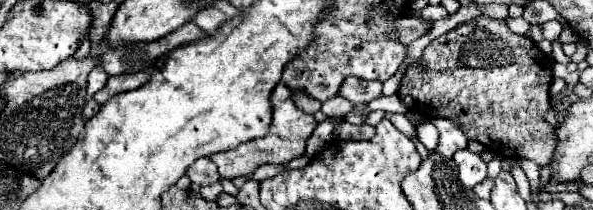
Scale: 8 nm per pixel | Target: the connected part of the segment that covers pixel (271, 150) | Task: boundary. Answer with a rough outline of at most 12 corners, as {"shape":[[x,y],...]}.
{"shape":[[283,83],[271,95],[267,137],[211,155],[221,177],[251,175],[265,163],[305,153],[315,117]]}

